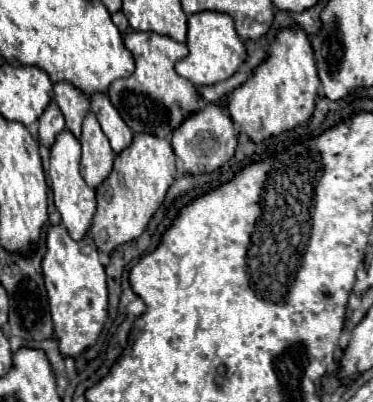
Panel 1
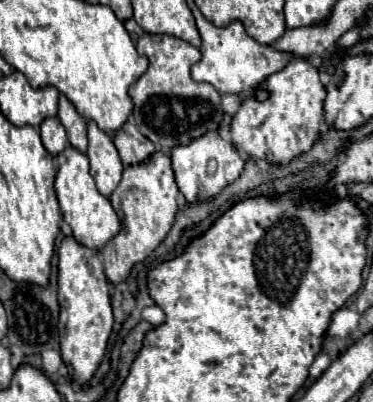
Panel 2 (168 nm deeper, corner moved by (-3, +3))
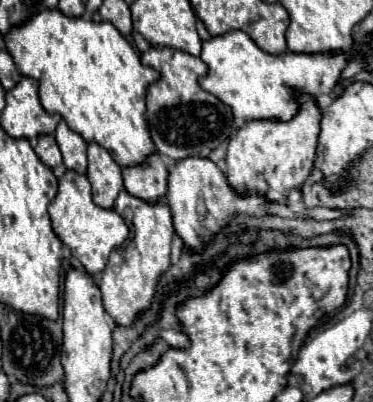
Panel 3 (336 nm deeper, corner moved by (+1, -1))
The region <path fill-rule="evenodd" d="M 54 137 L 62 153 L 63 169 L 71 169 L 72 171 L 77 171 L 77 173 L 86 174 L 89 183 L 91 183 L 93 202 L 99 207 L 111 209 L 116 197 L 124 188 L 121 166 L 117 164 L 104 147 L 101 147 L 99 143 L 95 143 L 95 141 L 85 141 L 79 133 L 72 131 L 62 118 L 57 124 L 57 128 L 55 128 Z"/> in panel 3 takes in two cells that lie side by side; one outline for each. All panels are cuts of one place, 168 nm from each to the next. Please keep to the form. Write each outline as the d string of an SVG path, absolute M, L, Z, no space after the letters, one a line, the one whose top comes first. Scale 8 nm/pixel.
M62 118L55 128L54 137L62 153L63 169L86 174L88 142L79 133L72 131Z
M95 141L88 142L87 179L91 183L93 202L99 207L111 209L124 188L122 168L111 154Z

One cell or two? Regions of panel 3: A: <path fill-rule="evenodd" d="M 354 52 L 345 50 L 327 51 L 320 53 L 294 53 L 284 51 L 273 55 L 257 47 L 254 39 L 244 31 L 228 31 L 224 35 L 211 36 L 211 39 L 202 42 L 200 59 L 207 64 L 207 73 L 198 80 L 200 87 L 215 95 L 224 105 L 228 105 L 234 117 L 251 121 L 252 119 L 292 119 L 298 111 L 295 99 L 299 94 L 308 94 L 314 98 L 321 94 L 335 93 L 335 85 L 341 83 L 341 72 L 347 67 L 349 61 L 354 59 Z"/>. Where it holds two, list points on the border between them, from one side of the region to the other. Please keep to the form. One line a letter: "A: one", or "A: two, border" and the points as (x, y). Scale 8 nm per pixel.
A: one

